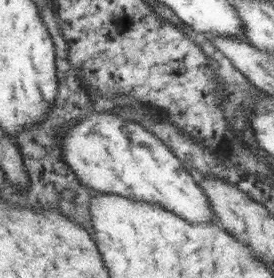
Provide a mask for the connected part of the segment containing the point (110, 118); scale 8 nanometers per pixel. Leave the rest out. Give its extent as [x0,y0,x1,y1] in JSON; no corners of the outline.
[63,110,217,223]

